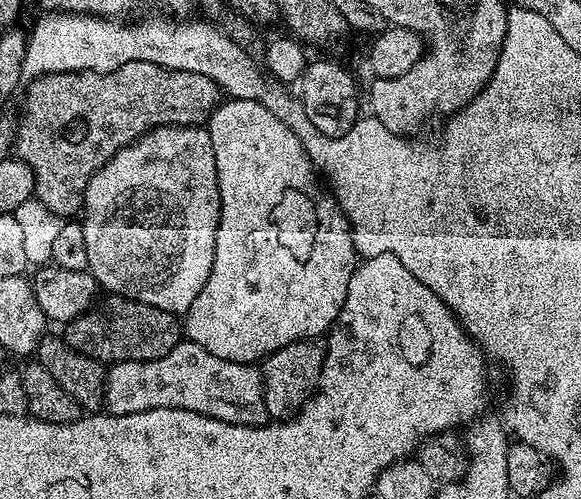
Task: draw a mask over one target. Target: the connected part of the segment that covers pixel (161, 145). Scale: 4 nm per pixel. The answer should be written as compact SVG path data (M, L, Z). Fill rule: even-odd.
M206 126L198 127L153 127L146 131L140 139L135 139L128 147L123 147L111 160L103 166L89 181L83 194L81 222L85 229L85 249L89 252L87 270L91 272L96 284L104 287L104 292L112 295L123 295L126 299L136 299L145 305L157 305L157 309L165 309L169 313L182 316L197 301L197 293L205 289L205 281L209 281L209 273L213 269L213 257L217 249L217 229L221 213L221 197L217 185L217 165L213 157L213 141L209 137Z

